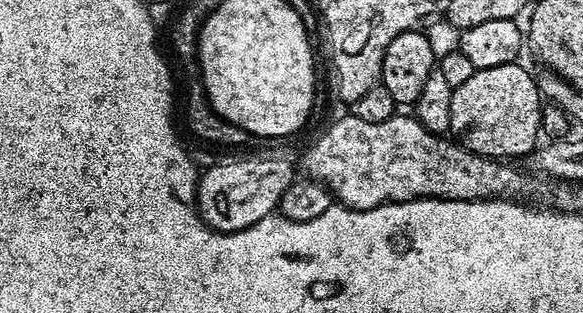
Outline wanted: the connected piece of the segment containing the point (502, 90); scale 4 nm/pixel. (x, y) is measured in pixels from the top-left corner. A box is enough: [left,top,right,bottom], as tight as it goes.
[449,61,544,161]

